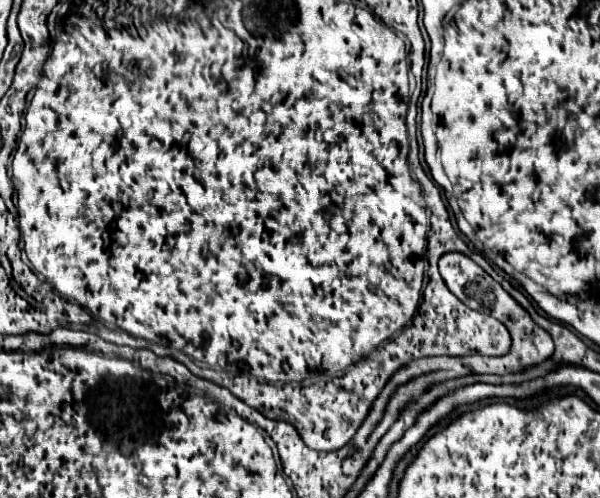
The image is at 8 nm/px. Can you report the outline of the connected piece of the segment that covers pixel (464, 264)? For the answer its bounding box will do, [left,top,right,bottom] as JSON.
[439,252,553,376]

